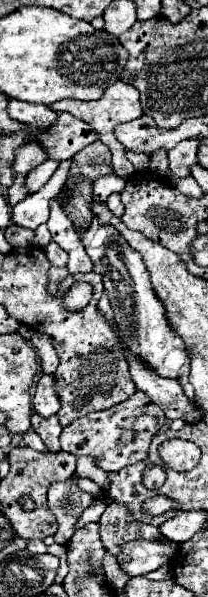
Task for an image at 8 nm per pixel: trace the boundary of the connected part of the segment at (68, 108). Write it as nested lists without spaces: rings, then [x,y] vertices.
[[[117,81],[117,83],[111,83],[111,85],[103,91],[101,99],[97,99],[97,101],[73,101],[73,99],[63,99],[63,101],[51,103],[49,109],[53,109],[55,113],[61,113],[61,111],[71,113],[73,117],[83,119],[85,123],[89,123],[89,125],[99,133],[99,139],[109,147],[109,151],[111,151],[111,155],[113,155],[113,171],[115,171],[119,177],[127,179],[127,177],[131,177],[131,175],[135,173],[135,167],[133,167],[133,165],[129,163],[129,159],[125,157],[125,147],[123,147],[123,145],[115,139],[115,135],[113,135],[113,127],[115,127],[115,125],[125,123],[125,121],[133,121],[133,119],[137,119],[137,117],[143,115],[141,103],[139,103],[139,91],[137,91],[133,85],[123,83],[123,81]]]

